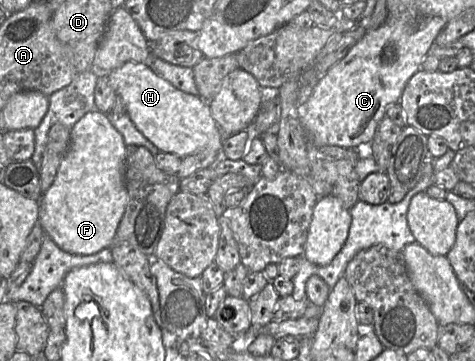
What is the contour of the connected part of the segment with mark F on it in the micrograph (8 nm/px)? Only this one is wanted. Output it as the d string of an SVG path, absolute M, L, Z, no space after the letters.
M92 110L70 131L70 145L52 185L39 199L38 224L63 251L93 255L109 248L128 199L125 187L126 144L108 115Z

